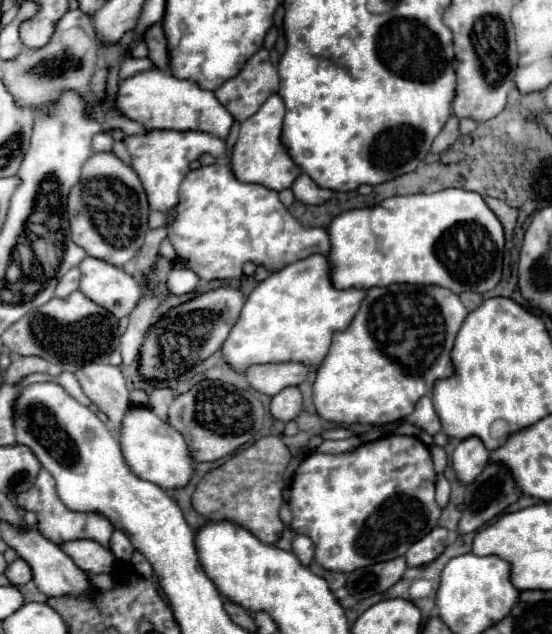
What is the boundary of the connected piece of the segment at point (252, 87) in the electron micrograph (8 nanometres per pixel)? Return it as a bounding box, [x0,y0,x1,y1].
[215,49,279,123]

